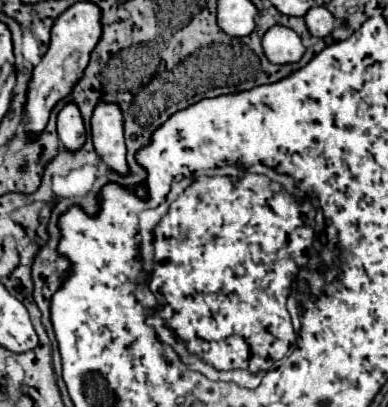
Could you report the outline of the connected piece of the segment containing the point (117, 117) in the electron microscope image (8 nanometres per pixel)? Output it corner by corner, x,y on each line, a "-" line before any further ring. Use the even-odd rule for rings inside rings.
99,102
95,106
91,118
91,138
95,144
97,154
103,162
117,170
119,174
127,174
125,162
125,142
123,142
123,112
119,104

